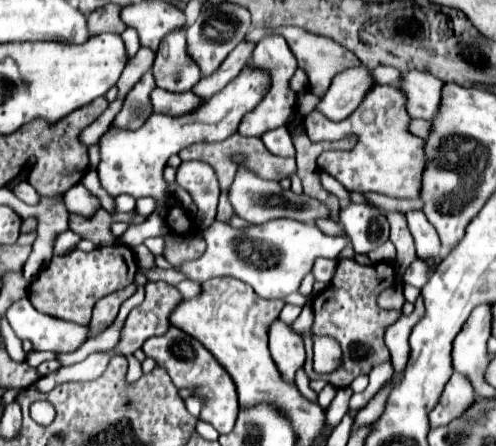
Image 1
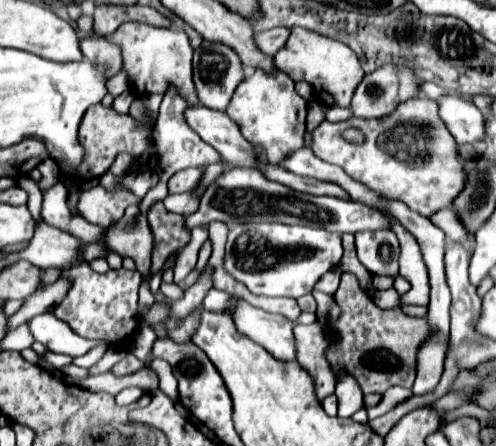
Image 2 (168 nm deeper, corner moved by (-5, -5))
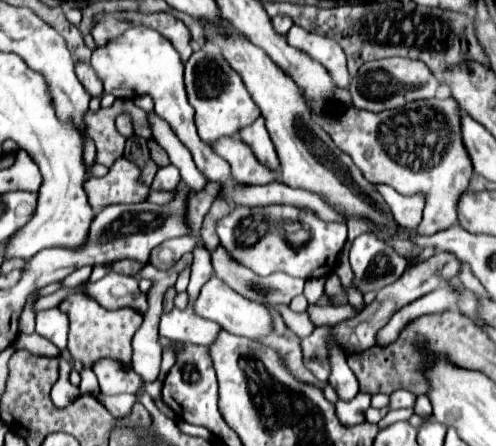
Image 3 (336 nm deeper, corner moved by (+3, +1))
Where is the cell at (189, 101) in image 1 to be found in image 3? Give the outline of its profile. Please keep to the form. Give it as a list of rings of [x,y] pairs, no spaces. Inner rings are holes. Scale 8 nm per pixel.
[[[222,136],[214,142],[214,152],[230,162],[234,178],[248,184],[266,184],[278,180],[278,172],[260,164],[250,146],[246,146],[238,136]]]

